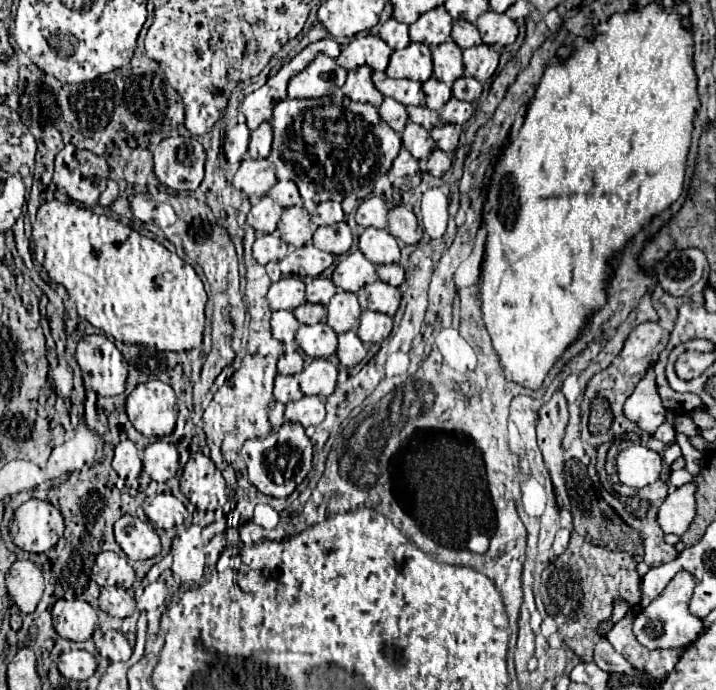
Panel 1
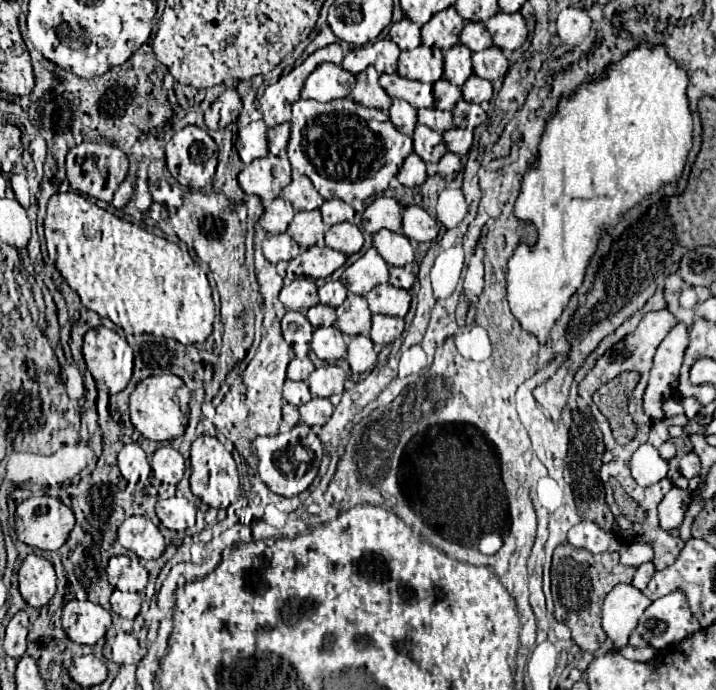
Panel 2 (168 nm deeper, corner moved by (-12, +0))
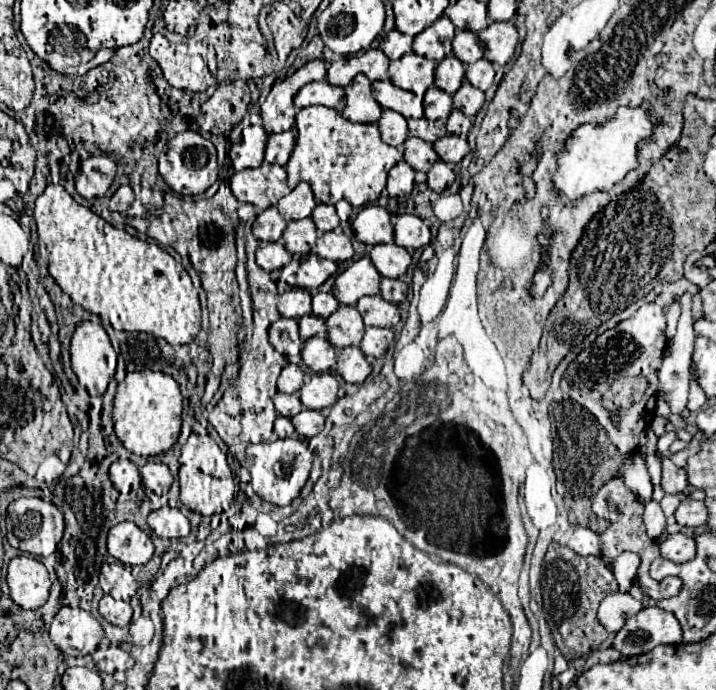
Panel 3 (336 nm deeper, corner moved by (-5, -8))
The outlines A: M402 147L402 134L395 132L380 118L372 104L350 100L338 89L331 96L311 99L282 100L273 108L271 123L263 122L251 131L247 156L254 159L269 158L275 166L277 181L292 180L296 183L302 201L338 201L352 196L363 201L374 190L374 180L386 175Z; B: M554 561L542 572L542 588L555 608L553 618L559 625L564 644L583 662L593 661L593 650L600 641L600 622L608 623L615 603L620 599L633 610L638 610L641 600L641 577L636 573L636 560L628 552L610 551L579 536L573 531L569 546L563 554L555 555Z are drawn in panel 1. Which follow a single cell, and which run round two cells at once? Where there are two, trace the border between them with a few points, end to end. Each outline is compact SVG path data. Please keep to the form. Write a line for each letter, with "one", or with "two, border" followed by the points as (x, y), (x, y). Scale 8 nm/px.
A: two, border (271, 123), (272, 143), (268, 157)
B: one

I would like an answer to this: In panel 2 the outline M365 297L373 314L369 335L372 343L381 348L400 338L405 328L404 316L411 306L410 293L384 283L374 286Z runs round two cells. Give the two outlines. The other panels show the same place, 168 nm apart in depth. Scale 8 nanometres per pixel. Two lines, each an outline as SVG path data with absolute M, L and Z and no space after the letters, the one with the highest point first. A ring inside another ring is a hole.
M389 283L374 286L365 297L369 301L372 314L386 314L404 319L411 306L410 293Z
M373 314L371 324L372 343L378 348L386 346L397 338L400 338L404 331L404 319L386 314Z

